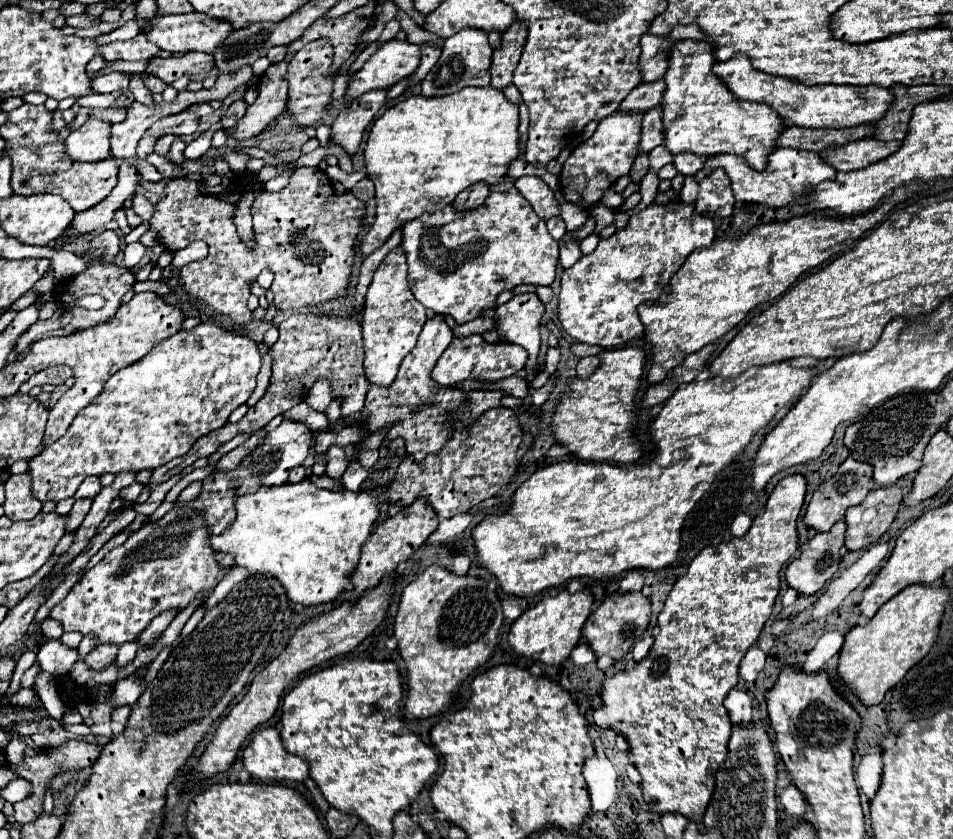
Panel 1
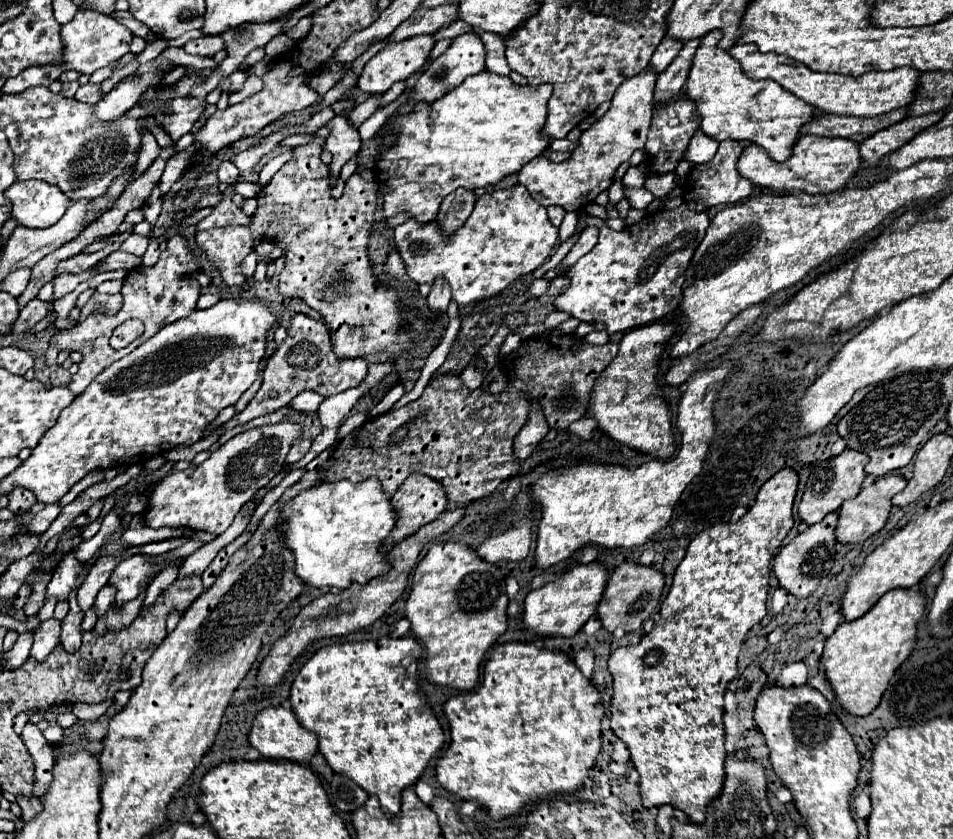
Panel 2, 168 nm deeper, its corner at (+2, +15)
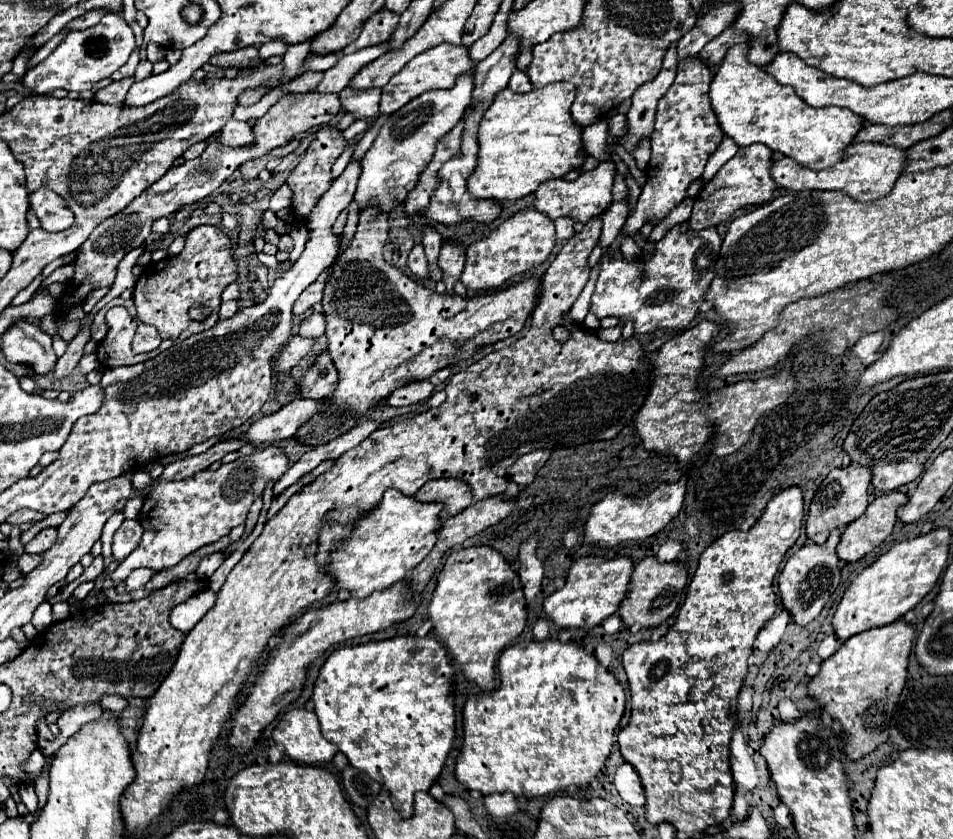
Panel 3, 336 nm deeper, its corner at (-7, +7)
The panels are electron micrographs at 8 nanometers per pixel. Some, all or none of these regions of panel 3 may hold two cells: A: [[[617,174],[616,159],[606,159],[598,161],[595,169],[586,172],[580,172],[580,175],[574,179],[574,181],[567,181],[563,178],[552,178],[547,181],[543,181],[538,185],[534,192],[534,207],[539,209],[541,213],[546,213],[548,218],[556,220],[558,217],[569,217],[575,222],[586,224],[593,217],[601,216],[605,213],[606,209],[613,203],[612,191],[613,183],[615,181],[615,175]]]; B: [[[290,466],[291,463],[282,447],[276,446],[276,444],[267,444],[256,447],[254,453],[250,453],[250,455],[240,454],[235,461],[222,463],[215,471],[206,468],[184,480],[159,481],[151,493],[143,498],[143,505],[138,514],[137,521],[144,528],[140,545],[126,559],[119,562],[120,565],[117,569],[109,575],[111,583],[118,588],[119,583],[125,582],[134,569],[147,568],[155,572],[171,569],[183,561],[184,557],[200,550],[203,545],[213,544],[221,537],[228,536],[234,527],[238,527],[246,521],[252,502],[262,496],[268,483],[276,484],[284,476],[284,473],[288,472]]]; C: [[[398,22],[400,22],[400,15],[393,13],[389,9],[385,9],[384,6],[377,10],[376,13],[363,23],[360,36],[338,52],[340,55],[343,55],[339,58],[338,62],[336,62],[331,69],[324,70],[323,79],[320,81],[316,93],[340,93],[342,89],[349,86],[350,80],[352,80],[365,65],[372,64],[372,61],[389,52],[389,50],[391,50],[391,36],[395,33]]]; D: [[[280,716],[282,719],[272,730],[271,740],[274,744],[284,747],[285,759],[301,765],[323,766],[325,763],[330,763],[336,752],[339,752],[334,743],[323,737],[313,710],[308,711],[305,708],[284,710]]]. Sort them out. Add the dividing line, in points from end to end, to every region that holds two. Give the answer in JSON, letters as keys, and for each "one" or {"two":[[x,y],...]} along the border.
{"A":"one","B":"one","C":{"two":[[390,38],[376,44],[360,47],[351,53],[343,55]]},"D":"one"}

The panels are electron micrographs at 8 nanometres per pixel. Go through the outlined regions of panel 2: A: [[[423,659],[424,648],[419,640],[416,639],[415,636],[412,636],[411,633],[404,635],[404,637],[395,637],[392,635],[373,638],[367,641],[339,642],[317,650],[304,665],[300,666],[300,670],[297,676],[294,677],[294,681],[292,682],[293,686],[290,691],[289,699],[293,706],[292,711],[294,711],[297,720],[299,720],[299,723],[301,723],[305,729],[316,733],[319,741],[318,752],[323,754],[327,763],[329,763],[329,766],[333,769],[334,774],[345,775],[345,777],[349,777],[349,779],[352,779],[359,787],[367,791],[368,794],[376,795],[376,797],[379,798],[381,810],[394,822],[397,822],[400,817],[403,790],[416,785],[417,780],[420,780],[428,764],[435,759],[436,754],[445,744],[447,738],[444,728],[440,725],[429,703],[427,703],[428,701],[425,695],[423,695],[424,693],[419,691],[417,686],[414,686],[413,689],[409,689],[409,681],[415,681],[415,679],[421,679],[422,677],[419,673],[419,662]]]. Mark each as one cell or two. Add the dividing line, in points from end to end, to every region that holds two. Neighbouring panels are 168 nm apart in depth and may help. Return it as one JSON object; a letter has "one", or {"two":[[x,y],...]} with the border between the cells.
{"A":"one"}

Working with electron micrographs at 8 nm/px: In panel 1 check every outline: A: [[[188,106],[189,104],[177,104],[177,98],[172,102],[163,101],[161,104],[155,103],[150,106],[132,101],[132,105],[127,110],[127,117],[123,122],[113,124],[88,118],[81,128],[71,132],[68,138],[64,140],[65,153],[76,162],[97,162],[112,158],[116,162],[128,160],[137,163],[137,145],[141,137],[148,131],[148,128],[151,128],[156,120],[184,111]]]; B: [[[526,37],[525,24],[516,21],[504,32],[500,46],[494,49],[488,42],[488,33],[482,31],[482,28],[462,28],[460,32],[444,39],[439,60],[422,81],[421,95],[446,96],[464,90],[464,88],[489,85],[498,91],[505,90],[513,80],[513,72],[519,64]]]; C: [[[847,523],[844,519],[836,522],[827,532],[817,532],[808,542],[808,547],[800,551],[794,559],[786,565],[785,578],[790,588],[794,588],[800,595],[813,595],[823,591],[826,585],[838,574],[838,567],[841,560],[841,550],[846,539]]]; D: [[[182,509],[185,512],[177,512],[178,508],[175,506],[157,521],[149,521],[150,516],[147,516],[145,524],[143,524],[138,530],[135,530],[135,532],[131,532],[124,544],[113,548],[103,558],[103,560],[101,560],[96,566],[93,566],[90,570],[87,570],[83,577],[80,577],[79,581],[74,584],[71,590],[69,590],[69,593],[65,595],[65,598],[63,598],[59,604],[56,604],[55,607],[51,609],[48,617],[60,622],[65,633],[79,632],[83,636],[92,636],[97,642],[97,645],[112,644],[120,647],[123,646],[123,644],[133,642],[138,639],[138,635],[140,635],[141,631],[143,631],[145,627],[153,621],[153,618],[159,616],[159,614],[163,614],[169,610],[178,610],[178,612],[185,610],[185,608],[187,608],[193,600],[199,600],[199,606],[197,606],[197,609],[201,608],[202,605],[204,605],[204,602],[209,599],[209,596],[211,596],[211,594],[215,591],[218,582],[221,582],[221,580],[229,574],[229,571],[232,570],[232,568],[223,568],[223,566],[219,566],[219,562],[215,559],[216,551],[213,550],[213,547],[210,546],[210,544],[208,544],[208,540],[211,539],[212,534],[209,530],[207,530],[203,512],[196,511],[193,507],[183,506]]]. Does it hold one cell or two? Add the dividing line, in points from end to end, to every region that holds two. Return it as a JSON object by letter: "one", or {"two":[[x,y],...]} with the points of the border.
{"A":{"two":[[110,123],[108,138],[110,157]]},"B":{"two":[[494,49],[491,54],[489,69],[490,84]]},"C":"one","D":"one"}

